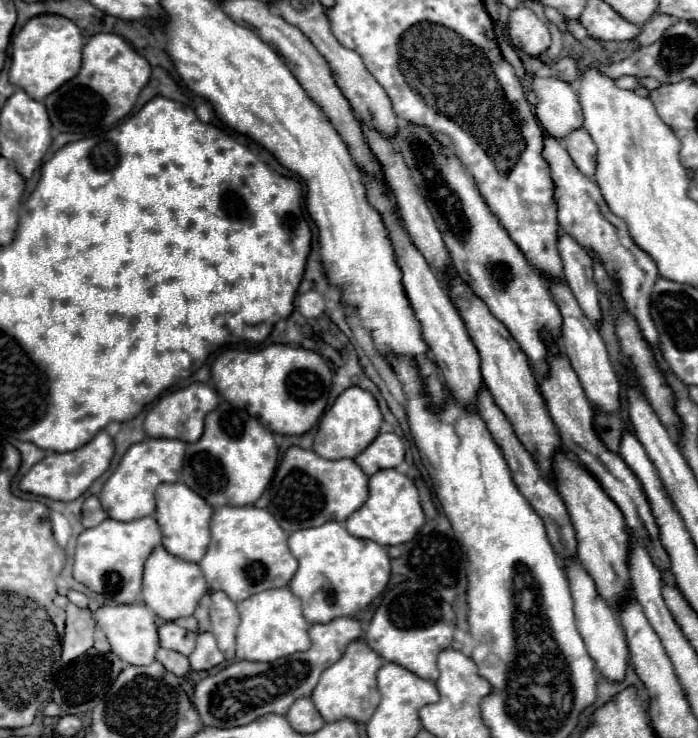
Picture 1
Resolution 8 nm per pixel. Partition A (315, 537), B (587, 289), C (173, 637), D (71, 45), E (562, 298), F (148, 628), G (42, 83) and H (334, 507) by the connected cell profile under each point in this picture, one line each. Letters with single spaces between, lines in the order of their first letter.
A
B
C
D G
E
F
H

